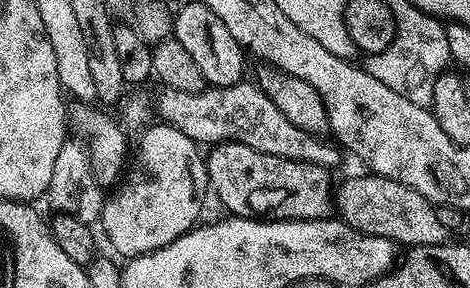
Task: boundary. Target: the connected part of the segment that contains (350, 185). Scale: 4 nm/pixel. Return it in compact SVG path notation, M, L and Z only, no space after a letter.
M373 172L363 175L363 178L348 179L339 190L337 187L336 214L341 221L368 236L384 236L402 248L440 246L447 241L448 231L440 220L436 220L434 203L408 188L408 184L400 184Z

